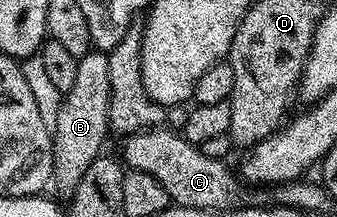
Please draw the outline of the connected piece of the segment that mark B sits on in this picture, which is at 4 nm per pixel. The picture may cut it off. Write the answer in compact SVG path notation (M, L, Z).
M93 49L78 60L77 78L73 81L73 89L69 89L63 96L51 140L51 152L55 158L53 179L56 184L59 182L64 193L74 191L85 169L89 169L89 165L93 165L93 161L99 158L104 150L103 142L109 136L111 85L107 56L104 52Z

